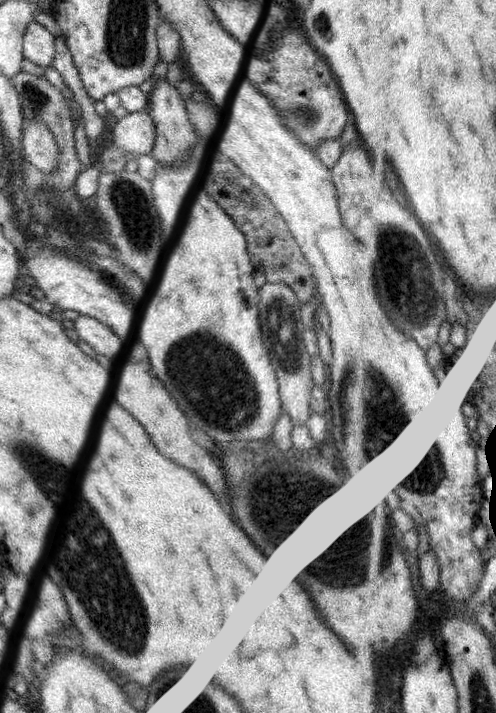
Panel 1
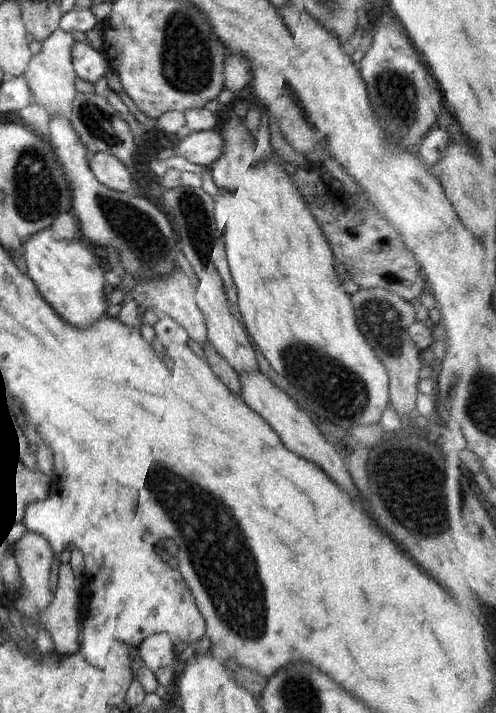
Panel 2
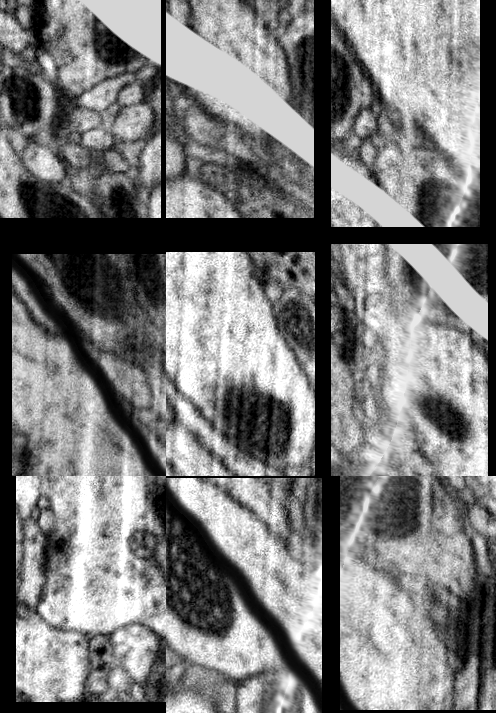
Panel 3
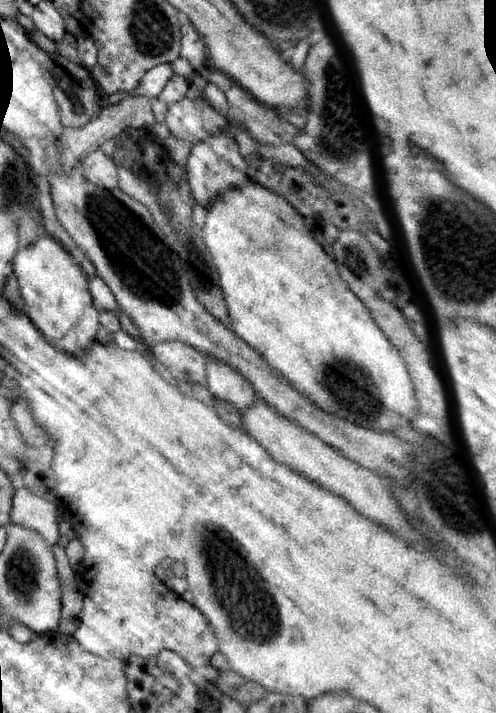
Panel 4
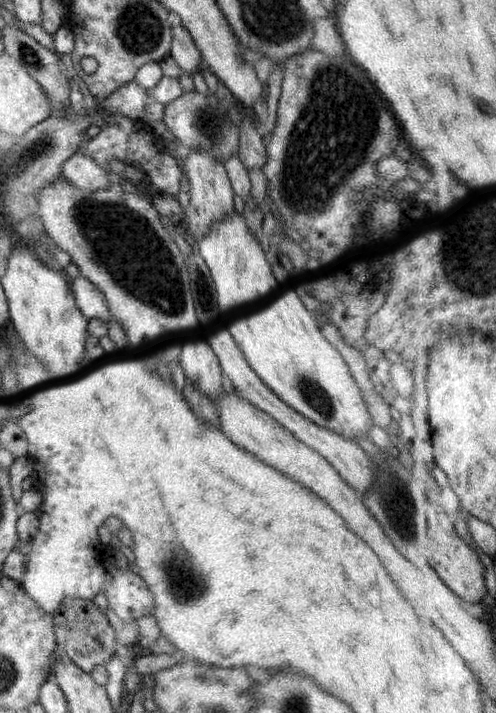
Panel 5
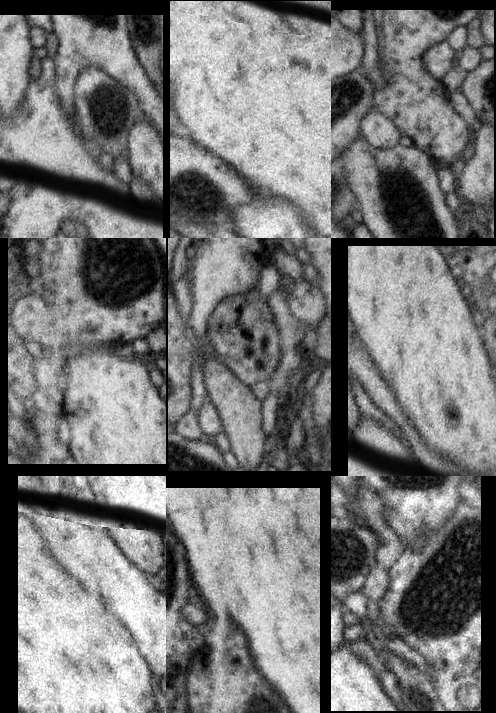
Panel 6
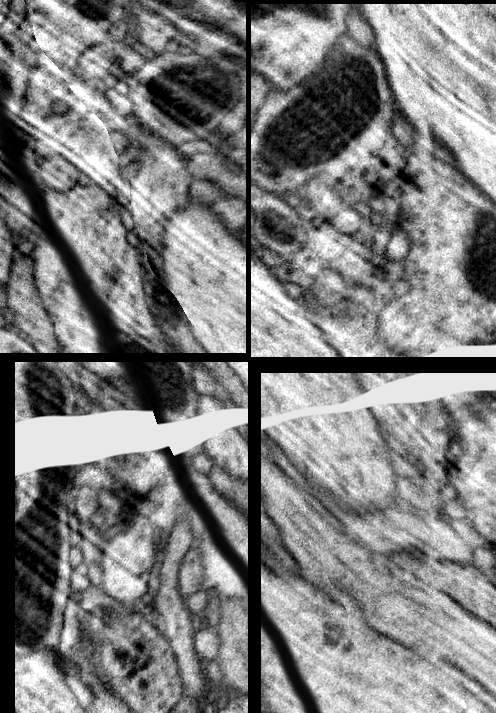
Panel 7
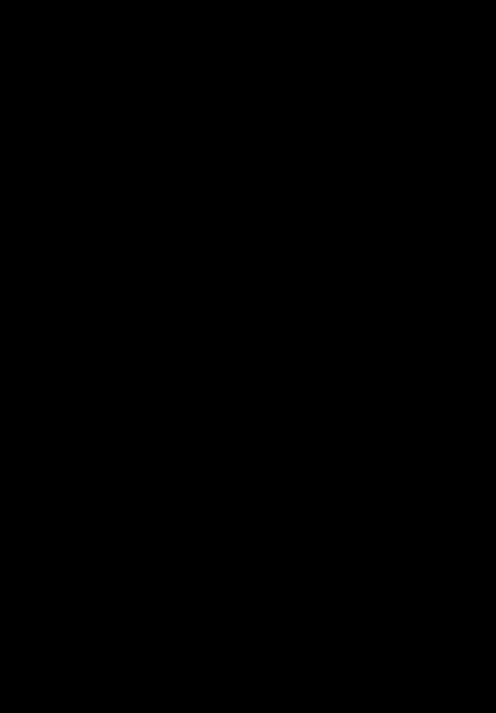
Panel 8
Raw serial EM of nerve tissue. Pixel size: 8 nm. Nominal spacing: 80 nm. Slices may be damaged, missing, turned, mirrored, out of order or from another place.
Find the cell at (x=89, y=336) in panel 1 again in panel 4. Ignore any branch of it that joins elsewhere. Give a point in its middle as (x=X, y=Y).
(x=187, y=365)

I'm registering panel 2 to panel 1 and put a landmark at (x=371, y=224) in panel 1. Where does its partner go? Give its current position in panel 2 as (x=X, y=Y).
(x=491, y=217)

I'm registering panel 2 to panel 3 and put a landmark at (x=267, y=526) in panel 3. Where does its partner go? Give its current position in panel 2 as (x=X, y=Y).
(x=344, y=503)

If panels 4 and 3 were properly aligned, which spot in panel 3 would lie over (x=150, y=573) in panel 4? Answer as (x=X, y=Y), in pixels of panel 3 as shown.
(x=121, y=545)

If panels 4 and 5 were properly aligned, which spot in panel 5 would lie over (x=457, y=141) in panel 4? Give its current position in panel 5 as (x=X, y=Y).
(x=494, y=169)

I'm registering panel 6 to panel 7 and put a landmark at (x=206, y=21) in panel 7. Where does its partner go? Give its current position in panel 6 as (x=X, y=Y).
(x=353, y=487)

